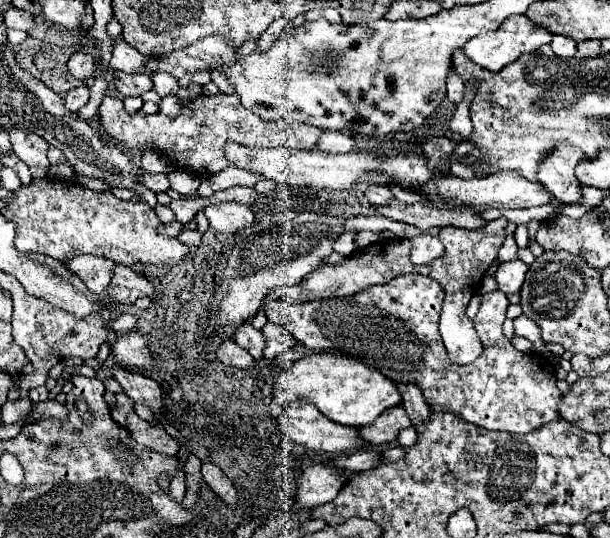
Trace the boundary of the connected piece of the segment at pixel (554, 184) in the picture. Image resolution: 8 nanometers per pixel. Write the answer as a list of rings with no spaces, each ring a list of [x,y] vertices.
[[[562,143],[540,163],[538,181],[542,181],[558,201],[566,205],[582,203],[582,183],[578,183],[574,175],[574,167],[582,161],[586,161],[586,155],[582,155],[580,149]]]

